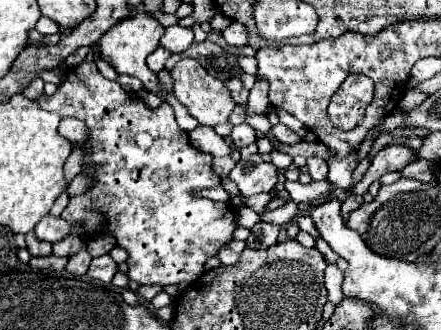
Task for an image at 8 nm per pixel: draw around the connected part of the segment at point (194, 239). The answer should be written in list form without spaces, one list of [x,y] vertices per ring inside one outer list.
[[[81,62],[77,68],[73,68],[73,70],[69,72],[69,76],[65,78],[65,82],[57,88],[57,92],[55,92],[53,96],[45,96],[45,94],[43,94],[43,96],[37,100],[37,104],[39,104],[43,110],[55,112],[55,114],[59,114],[59,116],[73,116],[73,118],[79,118],[79,120],[83,120],[83,122],[89,126],[89,140],[87,140],[81,148],[83,148],[83,150],[93,150],[93,160],[87,160],[85,166],[83,166],[83,170],[93,174],[95,184],[93,184],[87,192],[83,192],[83,194],[79,194],[79,196],[73,196],[73,198],[69,200],[69,206],[67,206],[67,208],[63,210],[63,214],[61,214],[67,222],[73,224],[75,232],[71,232],[71,234],[73,234],[73,236],[83,236],[83,238],[95,238],[95,236],[103,236],[103,234],[115,236],[115,238],[117,238],[117,246],[121,246],[121,248],[125,248],[125,250],[129,252],[129,260],[127,260],[129,272],[127,272],[127,276],[129,276],[131,280],[139,282],[139,284],[161,284],[161,286],[167,286],[167,284],[179,284],[179,282],[193,282],[193,280],[197,280],[197,276],[203,272],[205,260],[211,258],[211,256],[215,256],[215,254],[219,252],[219,248],[225,246],[225,244],[233,238],[233,232],[235,232],[235,228],[237,228],[237,222],[235,222],[235,212],[233,212],[233,208],[231,208],[229,204],[225,204],[225,202],[213,202],[213,200],[207,200],[207,198],[201,198],[201,196],[195,196],[195,194],[193,194],[193,190],[203,190],[203,188],[213,188],[213,186],[217,186],[217,184],[221,182],[221,178],[211,170],[211,158],[213,158],[213,156],[207,156],[205,152],[199,152],[199,150],[191,148],[187,132],[183,132],[183,130],[179,128],[179,124],[177,124],[175,116],[173,116],[173,108],[171,108],[167,102],[163,102],[163,104],[161,104],[159,108],[155,108],[155,110],[149,108],[141,98],[137,98],[135,94],[125,92],[115,80],[103,78],[101,72],[99,72],[97,66],[95,66],[95,62]]]

